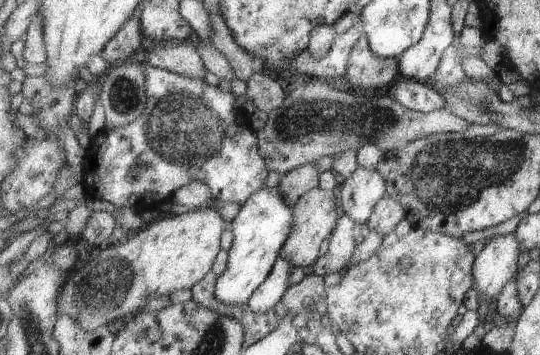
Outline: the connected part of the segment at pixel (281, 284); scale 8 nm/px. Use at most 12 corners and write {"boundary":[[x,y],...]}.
{"boundary":[[280,257],[249,299],[257,314],[281,304],[287,290],[305,277],[303,267]]}

